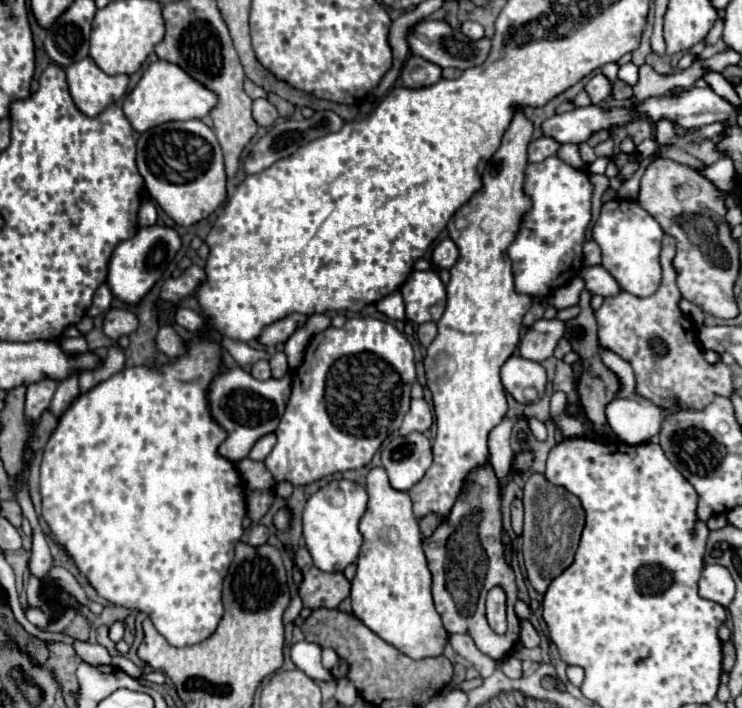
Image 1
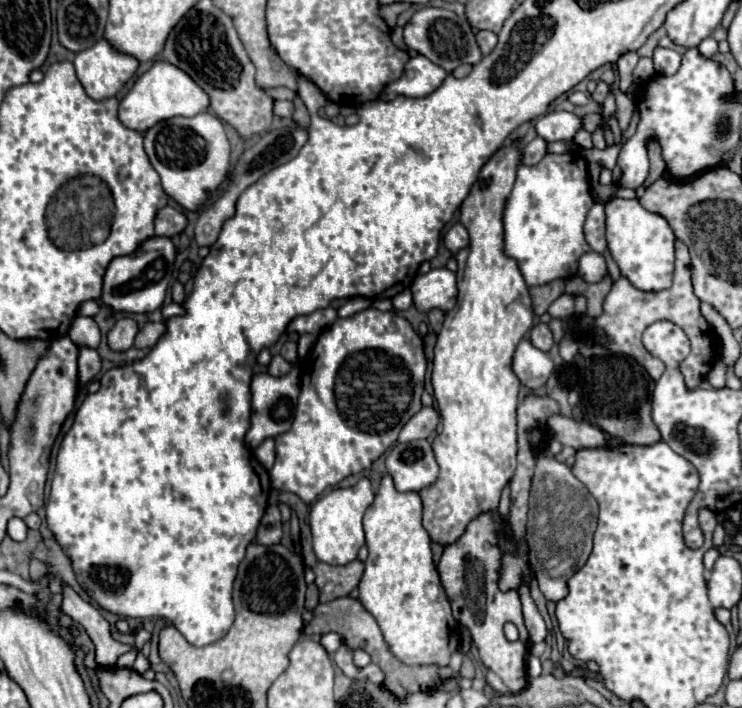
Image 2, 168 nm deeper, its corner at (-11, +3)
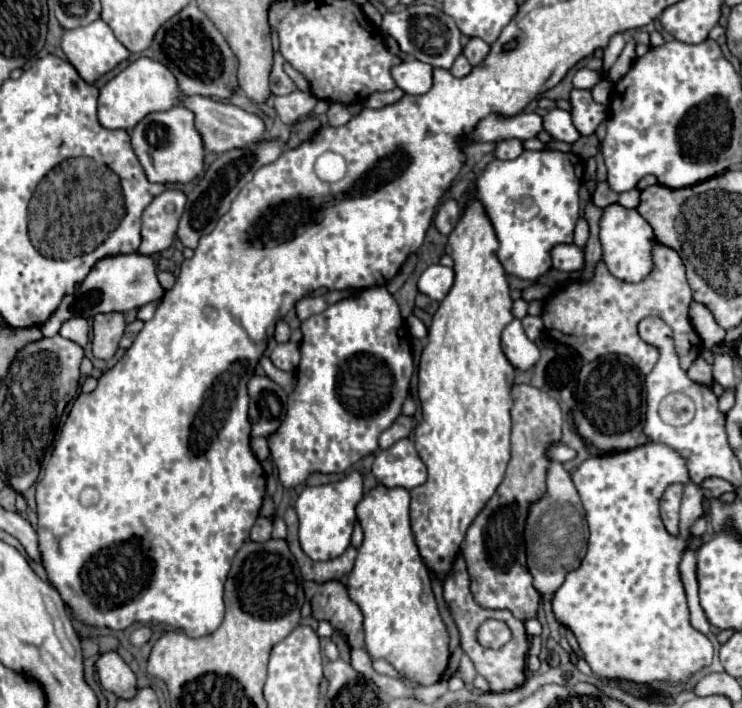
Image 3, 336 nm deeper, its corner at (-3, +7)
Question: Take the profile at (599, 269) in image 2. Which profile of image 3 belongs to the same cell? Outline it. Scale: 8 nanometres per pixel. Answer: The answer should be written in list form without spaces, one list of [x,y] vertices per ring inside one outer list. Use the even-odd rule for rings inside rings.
[[[558,244],[552,248],[552,268],[574,272],[584,266],[584,252],[576,244]]]

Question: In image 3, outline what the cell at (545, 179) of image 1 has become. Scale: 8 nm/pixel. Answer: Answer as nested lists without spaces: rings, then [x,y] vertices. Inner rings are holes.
[[[524,150],[516,160],[492,160],[484,166],[480,176],[476,178],[476,198],[482,202],[486,216],[496,232],[496,238],[500,242],[498,248],[498,260],[504,266],[508,274],[514,274],[524,280],[536,280],[546,270],[550,270],[550,250],[556,244],[572,242],[572,232],[576,226],[576,220],[580,218],[580,202],[578,202],[578,190],[584,178],[584,162],[574,152],[554,152],[554,150]],[[522,196],[532,196],[536,204],[540,206],[540,214],[534,220],[522,222],[514,216],[516,202]]]

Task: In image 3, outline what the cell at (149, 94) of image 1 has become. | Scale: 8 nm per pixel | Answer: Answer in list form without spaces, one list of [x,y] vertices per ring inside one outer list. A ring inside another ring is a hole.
[[[140,56],[100,88],[98,120],[108,130],[116,128],[132,130],[150,112],[168,110],[174,104],[178,104],[178,100],[180,100],[180,88],[172,72],[168,72],[168,68],[156,60]]]

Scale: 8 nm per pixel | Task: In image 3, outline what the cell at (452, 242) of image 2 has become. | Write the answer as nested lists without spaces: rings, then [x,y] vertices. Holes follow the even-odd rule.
[[[446,200],[438,206],[434,224],[442,234],[448,236],[454,230],[454,226],[458,224],[458,220],[460,220],[460,208],[458,208],[456,200]]]

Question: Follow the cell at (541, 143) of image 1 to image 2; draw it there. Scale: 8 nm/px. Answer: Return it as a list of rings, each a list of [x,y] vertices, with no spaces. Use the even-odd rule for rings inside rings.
[[[534,138],[530,144],[524,146],[524,164],[528,164],[528,166],[538,164],[546,154],[548,154],[548,142]]]

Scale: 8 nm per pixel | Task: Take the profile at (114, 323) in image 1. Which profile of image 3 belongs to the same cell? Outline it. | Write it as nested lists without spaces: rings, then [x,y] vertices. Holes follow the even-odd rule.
[[[120,312],[110,314],[96,314],[94,316],[94,338],[92,338],[92,352],[100,360],[110,360],[116,350],[118,342],[124,334],[126,322]]]

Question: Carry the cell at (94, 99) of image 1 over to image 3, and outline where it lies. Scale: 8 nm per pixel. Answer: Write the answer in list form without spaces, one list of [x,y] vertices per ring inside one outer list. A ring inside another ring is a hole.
[[[102,18],[94,20],[92,24],[84,26],[84,28],[72,28],[72,30],[68,30],[68,32],[64,32],[60,46],[62,46],[68,62],[78,70],[78,74],[80,74],[88,84],[92,84],[92,82],[94,82],[96,78],[100,78],[102,74],[110,72],[116,64],[120,64],[122,60],[126,60],[126,58],[130,56],[128,48],[126,48],[120,40],[116,40],[116,36],[112,34],[110,26],[108,26]]]

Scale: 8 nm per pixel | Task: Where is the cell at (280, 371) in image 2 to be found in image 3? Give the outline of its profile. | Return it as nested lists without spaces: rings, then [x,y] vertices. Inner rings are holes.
[[[294,342],[278,344],[278,346],[272,350],[270,360],[274,362],[276,368],[280,368],[280,370],[284,370],[284,372],[294,372],[294,370],[298,368],[298,362],[300,362],[298,344],[294,344]]]

